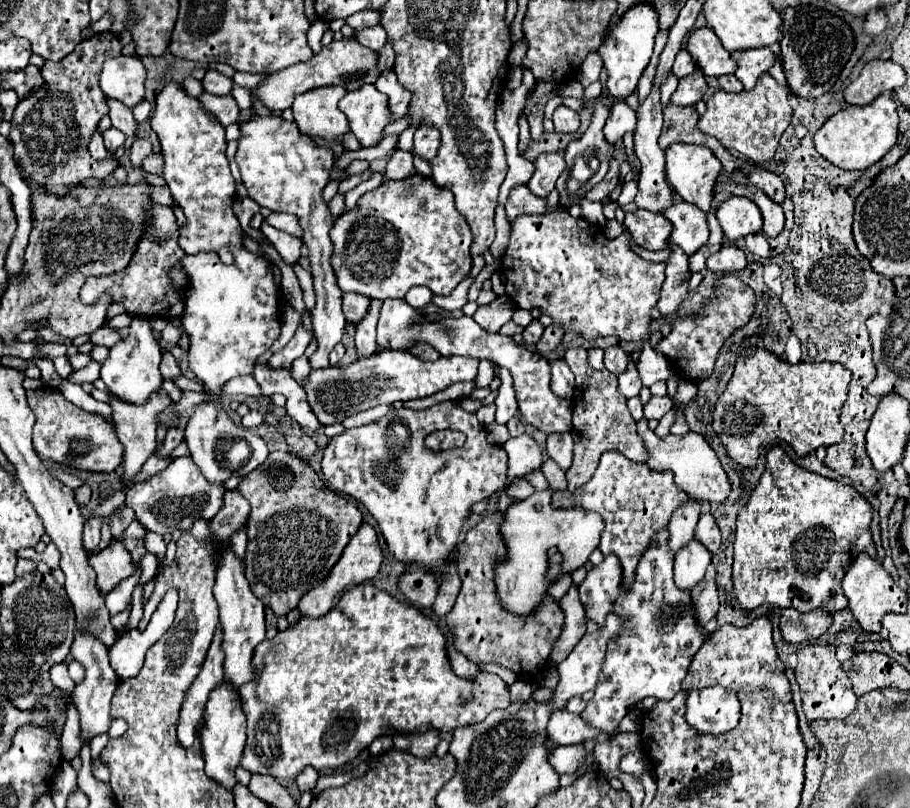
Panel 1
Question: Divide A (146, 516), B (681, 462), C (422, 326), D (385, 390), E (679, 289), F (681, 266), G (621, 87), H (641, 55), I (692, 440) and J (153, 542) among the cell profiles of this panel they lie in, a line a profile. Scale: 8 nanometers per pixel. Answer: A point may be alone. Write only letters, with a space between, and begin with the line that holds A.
A
B I
C
D
E F
G H
J

